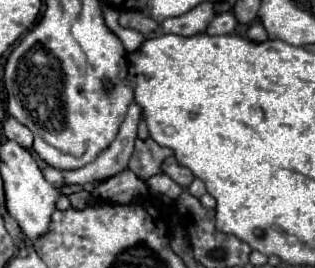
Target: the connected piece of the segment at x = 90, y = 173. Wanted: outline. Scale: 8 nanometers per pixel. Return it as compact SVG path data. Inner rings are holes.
M133 103L127 111L127 117L119 129L117 139L93 163L89 163L77 171L69 171L67 185L85 185L85 183L113 177L119 171L125 171L129 157L133 155L133 143L137 139L139 119L141 119L141 109Z

